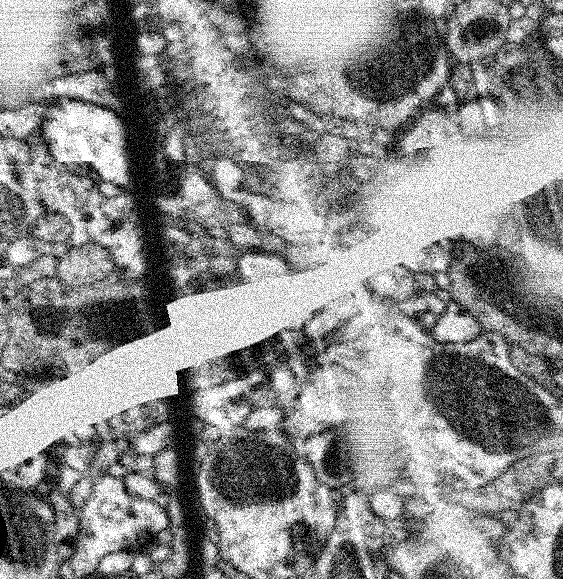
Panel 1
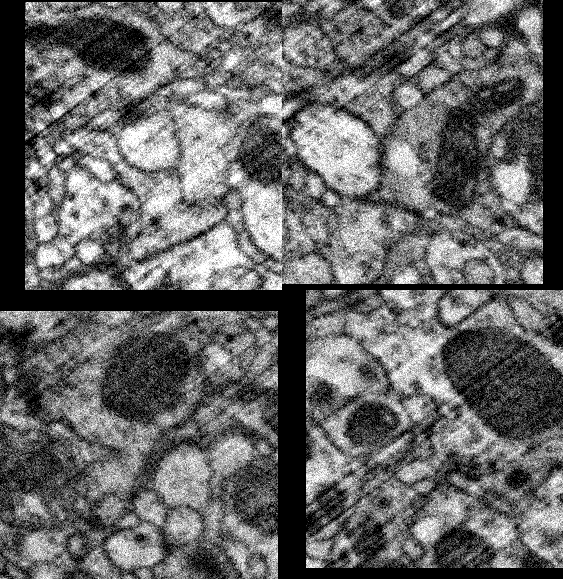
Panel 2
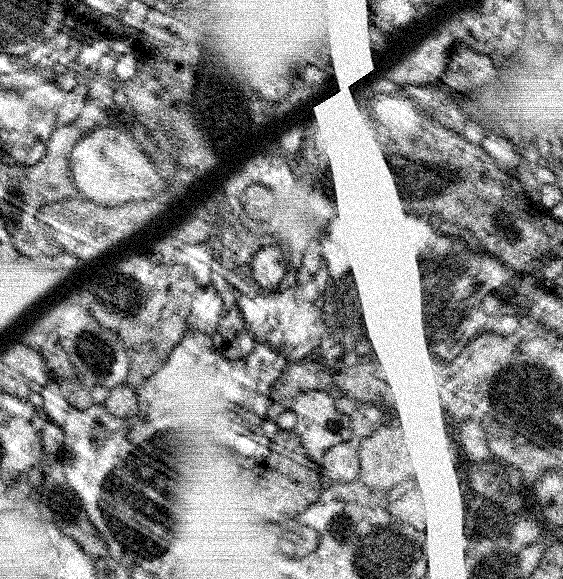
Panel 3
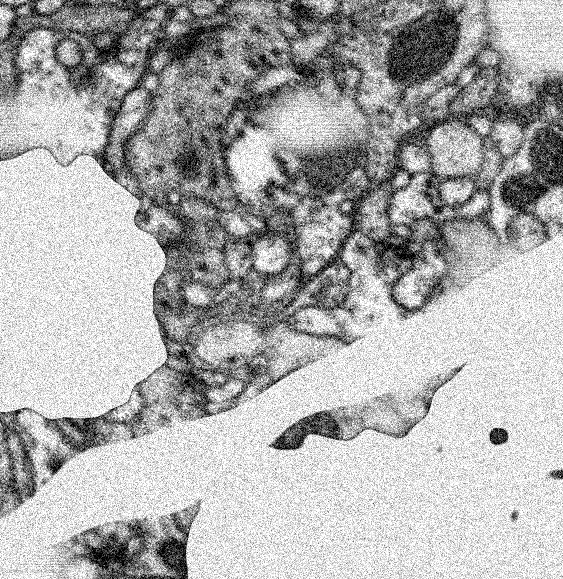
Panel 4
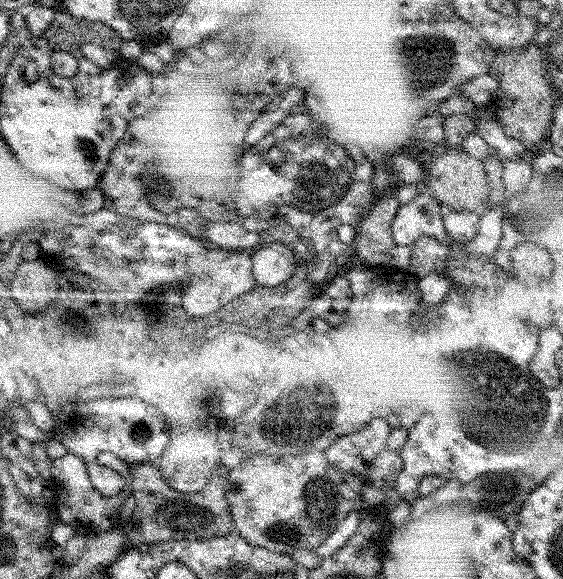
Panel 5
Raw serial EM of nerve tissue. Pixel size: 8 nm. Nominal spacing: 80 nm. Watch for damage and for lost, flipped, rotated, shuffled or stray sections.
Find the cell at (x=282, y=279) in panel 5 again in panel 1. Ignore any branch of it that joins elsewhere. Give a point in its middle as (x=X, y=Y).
(x=266, y=270)

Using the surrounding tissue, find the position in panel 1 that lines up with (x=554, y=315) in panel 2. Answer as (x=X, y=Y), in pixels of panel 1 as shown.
(x=542, y=349)

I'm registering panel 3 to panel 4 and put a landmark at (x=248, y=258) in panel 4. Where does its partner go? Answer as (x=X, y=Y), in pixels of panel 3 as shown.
(x=272, y=240)

